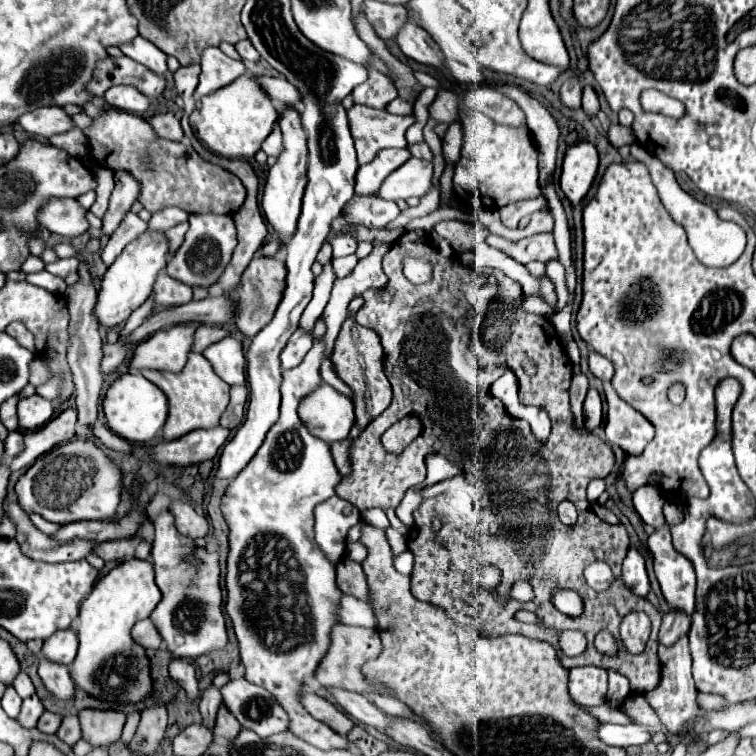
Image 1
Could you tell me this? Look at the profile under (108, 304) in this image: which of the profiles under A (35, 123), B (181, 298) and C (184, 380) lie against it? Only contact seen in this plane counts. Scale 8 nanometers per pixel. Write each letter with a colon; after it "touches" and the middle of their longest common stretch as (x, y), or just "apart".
A: apart
B: touches (155, 281)
C: apart

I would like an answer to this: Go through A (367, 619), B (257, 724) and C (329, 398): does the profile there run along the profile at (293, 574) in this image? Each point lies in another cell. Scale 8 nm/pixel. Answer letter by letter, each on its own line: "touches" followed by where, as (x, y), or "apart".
A: touches (338, 609)
B: touches (271, 695)
C: touches (301, 420)

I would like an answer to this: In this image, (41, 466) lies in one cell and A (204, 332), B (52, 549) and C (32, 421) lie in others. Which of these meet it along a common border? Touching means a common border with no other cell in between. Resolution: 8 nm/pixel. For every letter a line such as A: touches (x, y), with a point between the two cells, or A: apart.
A: apart
B: touches (23, 508)
C: apart

